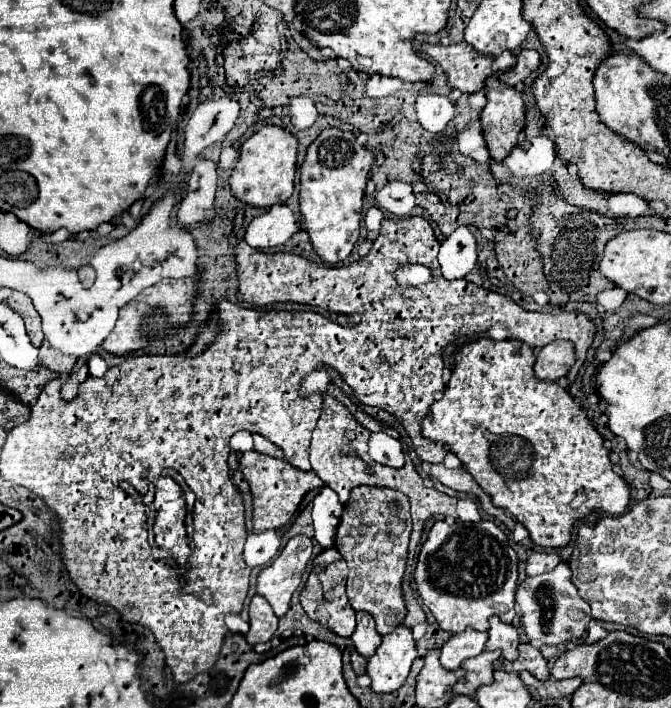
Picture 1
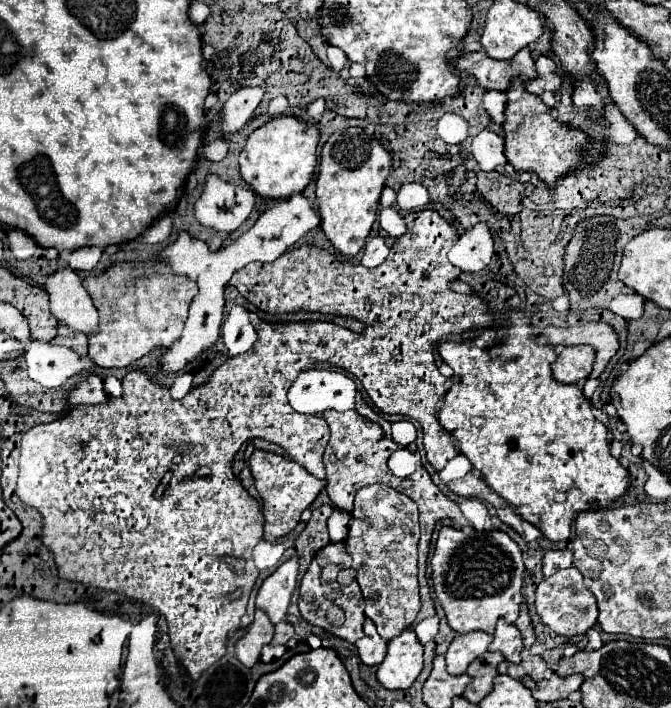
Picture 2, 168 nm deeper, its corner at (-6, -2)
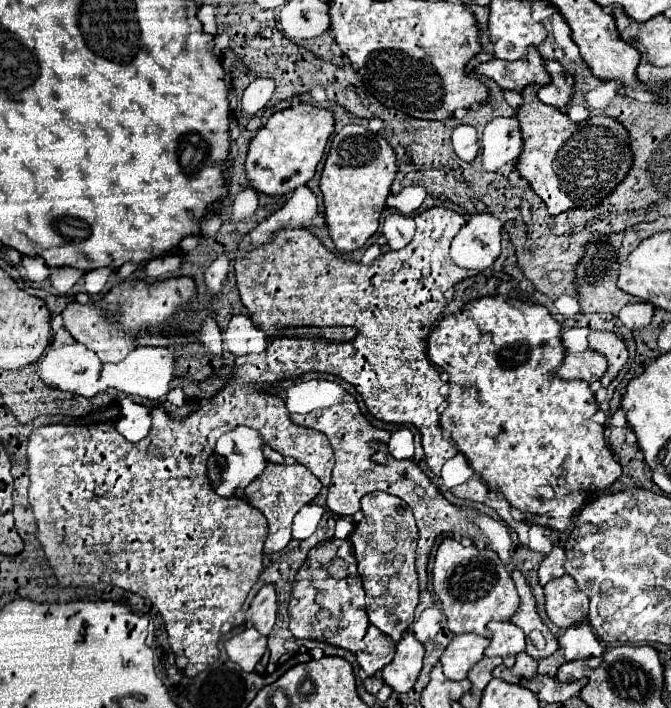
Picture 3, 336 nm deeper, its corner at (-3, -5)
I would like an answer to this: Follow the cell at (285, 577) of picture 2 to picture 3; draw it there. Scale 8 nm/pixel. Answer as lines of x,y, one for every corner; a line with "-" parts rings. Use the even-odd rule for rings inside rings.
268,583
258,591
254,601
250,603
250,621
262,635
268,635
272,631
276,621
276,609
278,609
276,591
274,585

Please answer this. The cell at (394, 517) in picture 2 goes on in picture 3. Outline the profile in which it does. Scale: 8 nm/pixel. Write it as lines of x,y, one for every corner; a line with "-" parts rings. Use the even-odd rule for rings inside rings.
384,491
368,493
360,503
362,519
354,525
350,541
366,591
366,613
374,627
392,641
400,641
402,633
414,621
414,609
418,605
418,575
414,567
418,539
416,521
406,501

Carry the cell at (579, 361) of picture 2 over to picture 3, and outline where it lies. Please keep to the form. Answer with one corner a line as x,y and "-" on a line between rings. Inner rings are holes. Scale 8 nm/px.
582,351
582,353
570,353
564,357
564,361
558,365
556,375
560,379
580,379
586,383
594,383
598,381
604,371
606,371
608,363
606,359
596,353
596,351

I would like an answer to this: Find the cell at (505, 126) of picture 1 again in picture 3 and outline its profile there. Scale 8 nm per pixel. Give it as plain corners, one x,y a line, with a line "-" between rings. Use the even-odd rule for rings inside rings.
534,83
522,91
522,99
516,119
520,121
524,147
520,159
516,159
516,171
542,197
550,215
558,215
572,207
600,203
612,191
612,161
622,175
630,169
632,153
626,129
608,115
570,123
560,109
538,101

